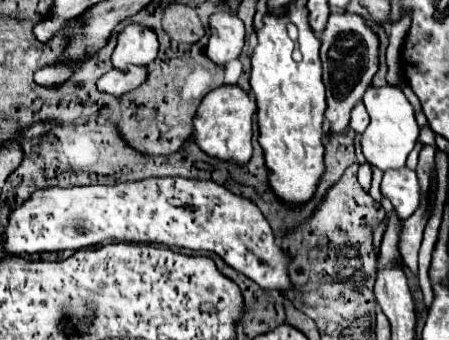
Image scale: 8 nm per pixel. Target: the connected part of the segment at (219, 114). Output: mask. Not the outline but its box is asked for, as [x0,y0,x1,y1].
[193,84,257,164]

